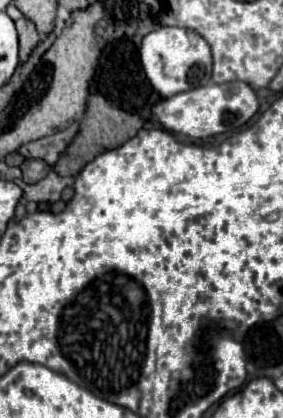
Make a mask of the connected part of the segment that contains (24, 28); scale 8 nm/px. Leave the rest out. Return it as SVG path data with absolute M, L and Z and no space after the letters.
M28 18L16 20L16 30L20 36L20 64L24 64L30 58L32 50L40 44L40 34Z

